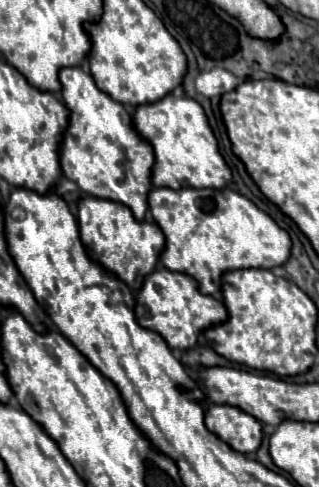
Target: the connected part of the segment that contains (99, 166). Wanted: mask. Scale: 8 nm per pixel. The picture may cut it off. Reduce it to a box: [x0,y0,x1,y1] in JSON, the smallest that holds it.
[60,68,154,222]

